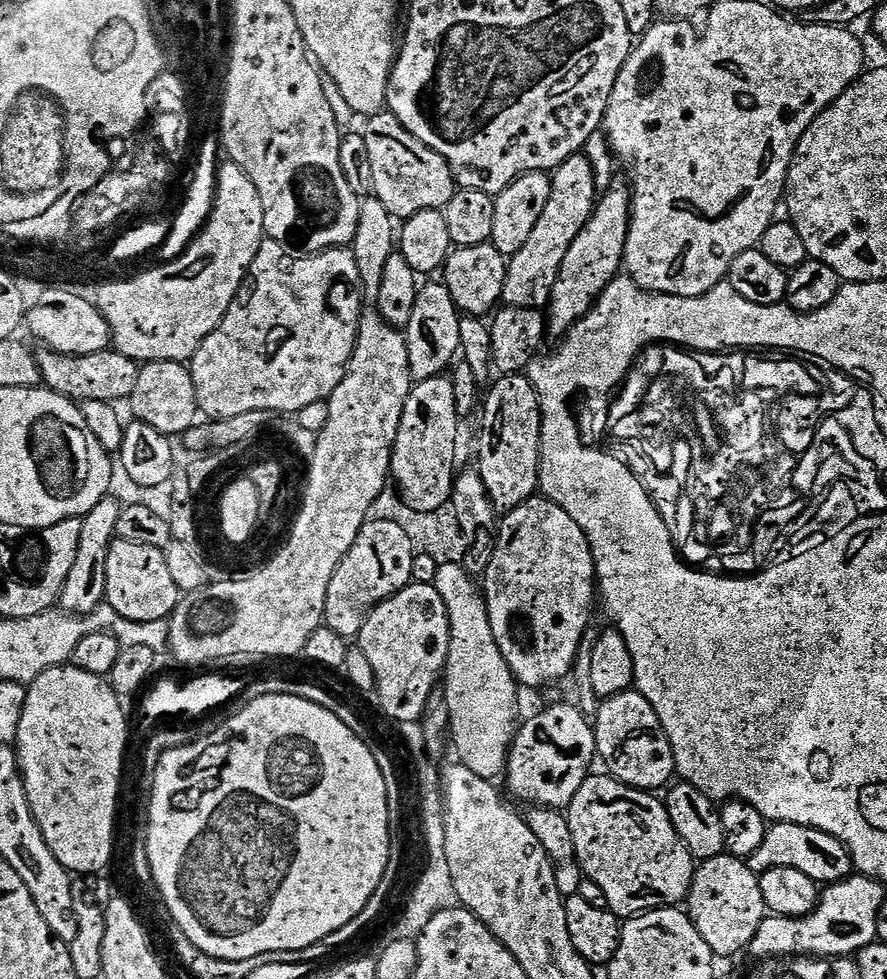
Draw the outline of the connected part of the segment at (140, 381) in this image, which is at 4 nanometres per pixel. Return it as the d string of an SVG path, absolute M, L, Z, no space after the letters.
M154 360L143 365L136 376L136 385L132 388L132 416L144 424L154 426L154 430L164 433L169 438L179 437L197 423L198 405L196 391L192 389L192 378L189 369L175 360Z

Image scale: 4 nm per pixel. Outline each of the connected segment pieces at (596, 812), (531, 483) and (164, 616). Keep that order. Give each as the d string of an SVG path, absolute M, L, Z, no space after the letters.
M592 774L582 782L581 789L566 809L576 863L580 865L581 873L592 880L599 895L604 896L603 907L618 918L631 918L653 908L683 905L692 888L694 861L682 838L678 838L674 822L670 822L667 803L656 796L659 795L626 786L607 774Z
M523 373L501 375L488 388L480 422L478 436L478 460L480 456L480 478L483 491L489 496L492 507L497 513L506 514L531 499L539 487L539 468L543 443L543 409L539 391L533 387L531 379Z
M113 539L108 545L104 577L106 578L104 587L106 604L109 604L122 619L132 620L133 625L168 620L182 595L180 587L170 575L170 566L166 566L163 551L138 542Z

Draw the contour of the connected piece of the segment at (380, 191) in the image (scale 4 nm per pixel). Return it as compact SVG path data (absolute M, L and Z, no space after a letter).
M377 114L367 117L368 124L362 129L362 135L368 155L368 174L367 179L372 184L371 195L386 206L386 210L396 218L407 218L422 210L447 209L448 203L452 201L452 196L458 190L456 179L452 176L450 166L430 146L418 142L414 134L410 134L405 128L396 121L396 117L391 114Z

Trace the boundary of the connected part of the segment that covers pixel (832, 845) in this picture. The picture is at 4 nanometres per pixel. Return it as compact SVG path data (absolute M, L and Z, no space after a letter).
M772 822L767 825L762 844L746 861L753 872L768 872L771 868L789 868L806 874L817 886L836 884L840 880L853 875L852 855L846 850L838 838L826 834L822 830L814 830L797 824L781 824Z

